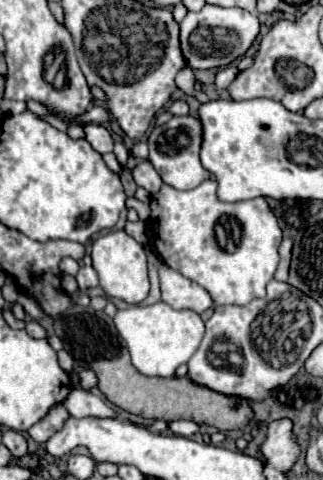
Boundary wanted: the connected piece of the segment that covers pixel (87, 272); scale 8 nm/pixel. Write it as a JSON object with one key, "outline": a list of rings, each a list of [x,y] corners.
{"outline":[[[81,267],[75,279],[79,283],[79,289],[89,289],[89,287],[97,287],[99,285],[99,277],[97,277],[93,267]]]}

